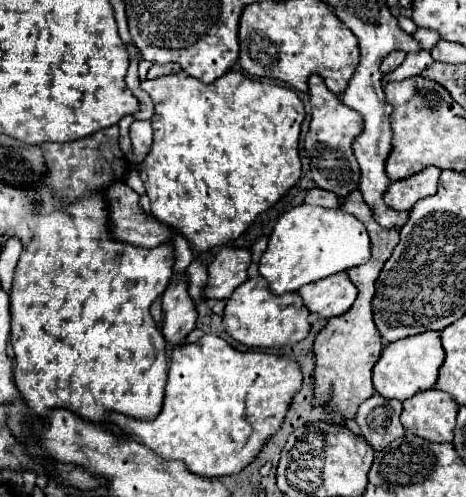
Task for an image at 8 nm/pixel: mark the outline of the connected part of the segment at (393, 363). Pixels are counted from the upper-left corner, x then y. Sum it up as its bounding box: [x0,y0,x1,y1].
[374,332,444,400]

